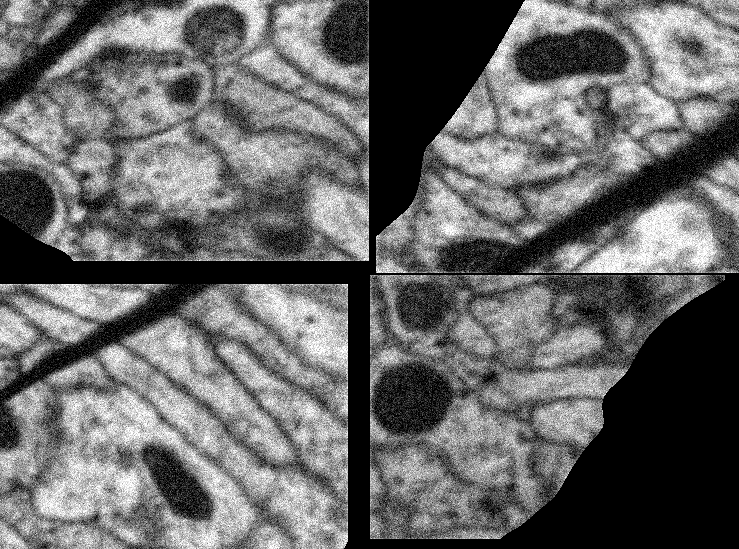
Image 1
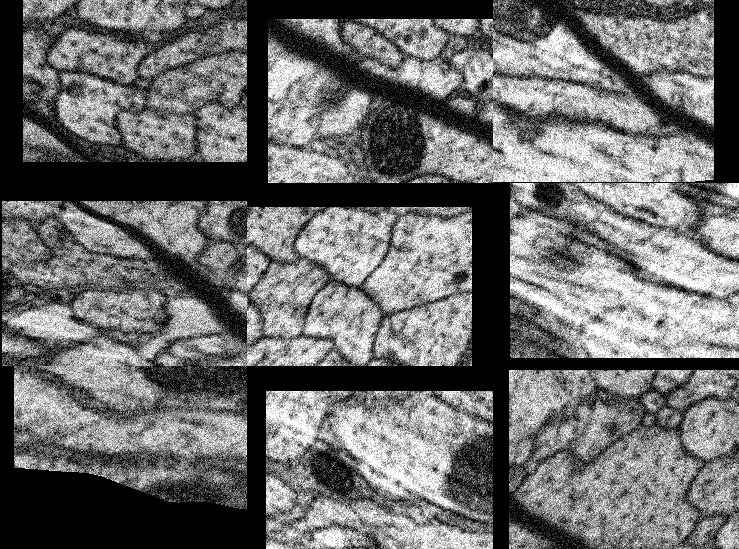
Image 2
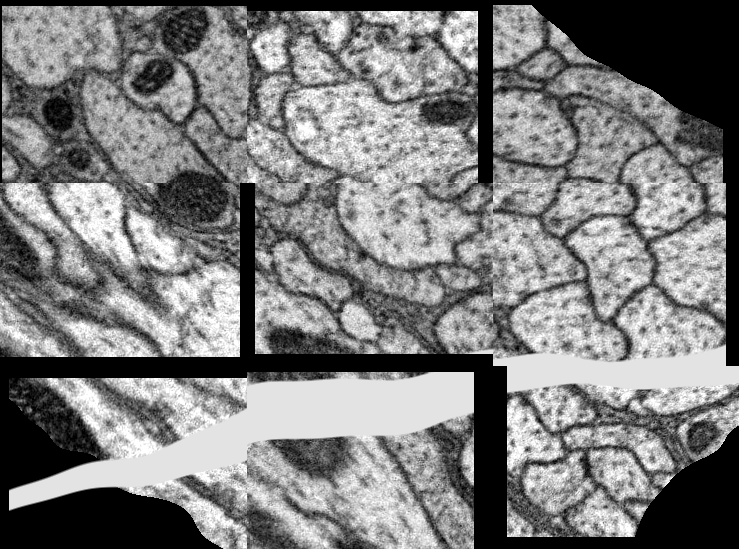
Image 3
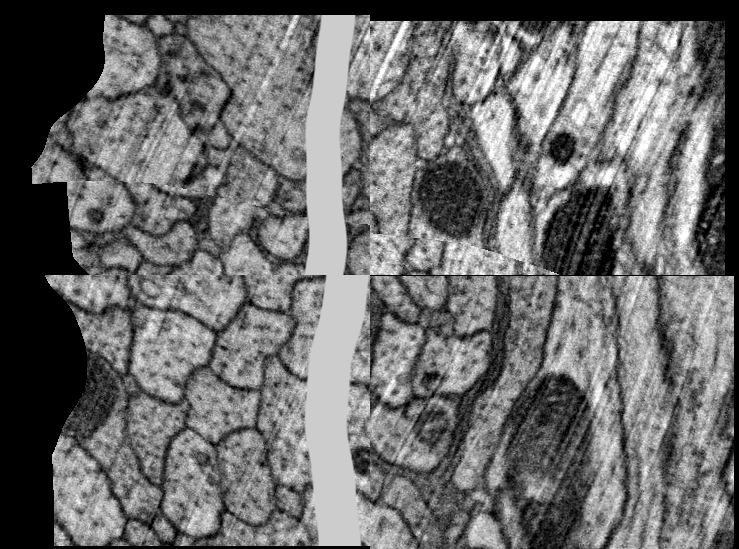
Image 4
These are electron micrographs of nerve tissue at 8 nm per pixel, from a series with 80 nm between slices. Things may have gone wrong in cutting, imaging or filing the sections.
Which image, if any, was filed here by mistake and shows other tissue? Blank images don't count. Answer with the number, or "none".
1

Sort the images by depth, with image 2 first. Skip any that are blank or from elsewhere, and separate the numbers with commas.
2, 4, 3

